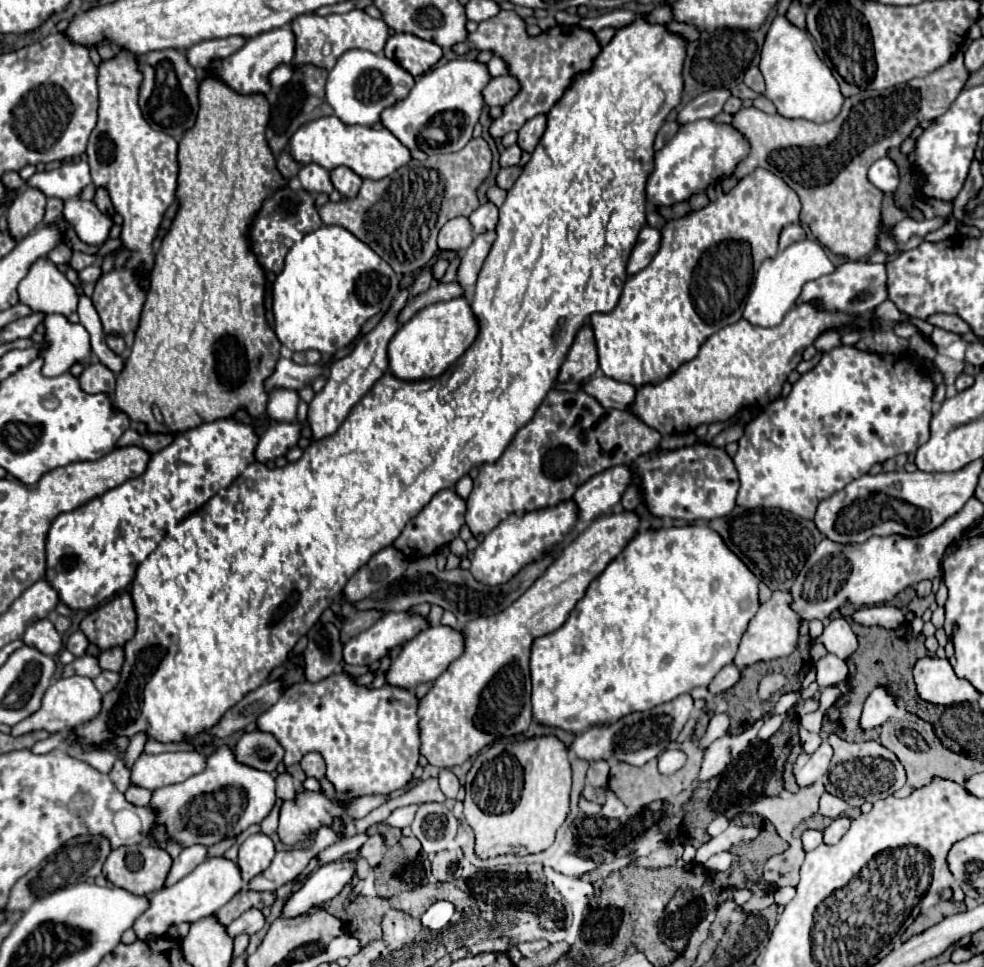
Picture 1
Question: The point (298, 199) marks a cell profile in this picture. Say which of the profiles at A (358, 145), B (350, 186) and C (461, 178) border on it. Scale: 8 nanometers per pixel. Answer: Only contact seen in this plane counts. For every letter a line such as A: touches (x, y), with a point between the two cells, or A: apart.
A: apart
B: apart
C: touches (319, 216)

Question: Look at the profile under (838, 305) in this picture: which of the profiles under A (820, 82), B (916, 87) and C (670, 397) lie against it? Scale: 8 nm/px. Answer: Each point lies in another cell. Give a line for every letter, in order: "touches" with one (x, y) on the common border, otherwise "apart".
A: apart
B: touches (853, 260)
C: touches (833, 311)

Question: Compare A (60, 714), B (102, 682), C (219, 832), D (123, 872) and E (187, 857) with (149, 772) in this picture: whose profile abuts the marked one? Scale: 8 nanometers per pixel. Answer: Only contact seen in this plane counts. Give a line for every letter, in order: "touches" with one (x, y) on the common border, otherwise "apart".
A: apart
B: apart
C: touches (183, 780)
D: apart
E: apart

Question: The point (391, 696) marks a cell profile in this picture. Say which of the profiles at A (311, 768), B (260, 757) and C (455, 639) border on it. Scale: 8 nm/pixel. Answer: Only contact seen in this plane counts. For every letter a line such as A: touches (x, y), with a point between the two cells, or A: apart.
A: touches (320, 755)
B: touches (276, 741)
C: touches (399, 687)

